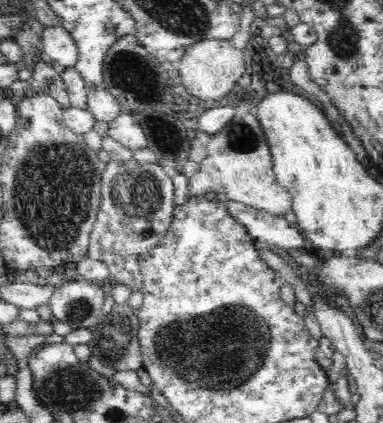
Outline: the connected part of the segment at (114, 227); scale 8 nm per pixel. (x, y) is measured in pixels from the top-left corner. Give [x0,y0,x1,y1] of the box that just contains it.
[87,158,176,292]

